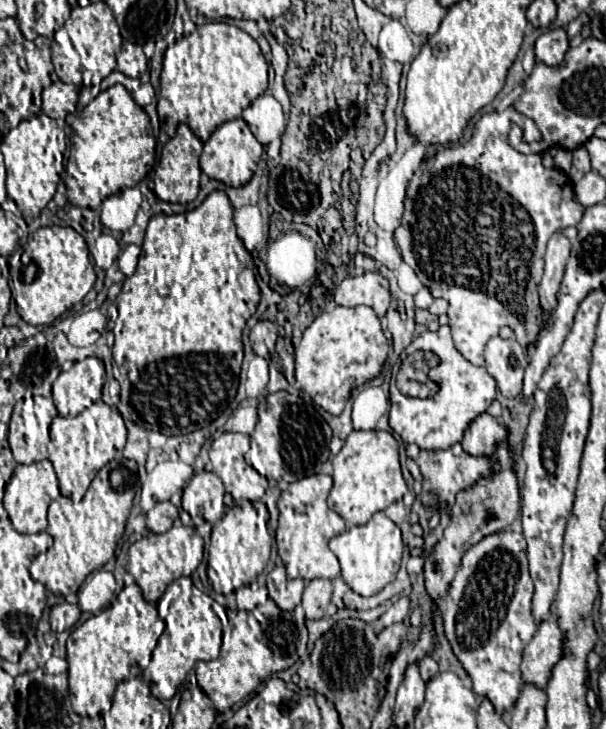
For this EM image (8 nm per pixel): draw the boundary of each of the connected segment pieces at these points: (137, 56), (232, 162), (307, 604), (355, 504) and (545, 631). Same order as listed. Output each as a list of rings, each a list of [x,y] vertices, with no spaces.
[[[124,43],[118,57],[118,71],[122,71],[128,77],[140,77],[140,73],[146,71],[148,61],[144,57],[144,51],[136,43]]]
[[[234,119],[234,121],[222,123],[210,135],[210,139],[204,143],[204,153],[200,155],[200,169],[210,179],[222,181],[228,187],[242,187],[250,181],[260,157],[262,157],[262,145],[256,141],[256,137],[248,129],[246,121],[244,119]]]
[[[328,579],[308,581],[304,589],[304,597],[302,597],[306,619],[322,619],[330,599],[332,599],[332,581]]]
[[[352,431],[346,437],[340,453],[332,459],[332,465],[334,487],[328,497],[328,507],[348,525],[368,523],[376,511],[386,509],[408,493],[398,461],[398,441],[388,431]]]
[[[550,619],[538,627],[534,639],[524,647],[520,663],[522,681],[544,689],[548,671],[552,671],[552,663],[556,663],[556,655],[560,655],[560,629],[556,627],[556,621]]]

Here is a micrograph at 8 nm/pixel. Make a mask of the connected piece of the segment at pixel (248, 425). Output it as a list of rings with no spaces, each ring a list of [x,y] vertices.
[[[243,401],[233,414],[231,431],[250,435],[255,429],[257,420],[257,407],[247,402],[246,410],[246,401]]]

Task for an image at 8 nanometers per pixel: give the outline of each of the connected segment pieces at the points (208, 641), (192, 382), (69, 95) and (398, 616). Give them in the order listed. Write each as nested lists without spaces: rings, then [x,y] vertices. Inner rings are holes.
[[[182,577],[167,587],[157,603],[157,611],[159,618],[165,622],[165,629],[158,639],[156,649],[152,651],[152,661],[141,676],[145,683],[150,684],[152,695],[160,701],[166,701],[174,697],[186,675],[194,669],[196,661],[214,661],[218,657],[222,645],[221,616],[225,615],[226,619],[227,612],[210,596],[197,589],[190,577]]]
[[[212,191],[204,203],[196,211],[188,211],[186,215],[154,215],[148,223],[142,253],[138,259],[138,267],[132,277],[128,277],[122,285],[120,295],[116,297],[118,305],[118,319],[114,321],[114,344],[112,346],[113,359],[120,367],[122,373],[126,373],[130,381],[130,391],[128,391],[128,405],[132,407],[132,413],[138,417],[138,421],[150,429],[150,431],[160,431],[164,435],[186,435],[196,429],[208,427],[214,419],[216,413],[222,415],[222,411],[234,401],[236,389],[238,389],[238,375],[240,375],[240,365],[242,365],[242,331],[246,327],[246,321],[256,312],[258,301],[260,301],[260,289],[256,283],[254,275],[254,263],[246,247],[240,243],[236,235],[236,227],[232,221],[232,205],[230,199],[224,191]]]
[[[62,81],[52,83],[42,91],[42,111],[56,121],[64,121],[68,113],[76,111],[78,101],[78,87],[66,85]]]
[[[400,597],[400,599],[380,617],[380,621],[382,621],[384,627],[388,627],[388,625],[392,625],[392,623],[404,621],[404,619],[408,617],[408,613],[410,613],[410,599],[408,599],[408,597]]]

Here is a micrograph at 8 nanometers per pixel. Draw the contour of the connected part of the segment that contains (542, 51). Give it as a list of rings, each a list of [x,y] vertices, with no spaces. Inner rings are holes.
[[[562,27],[544,31],[536,39],[536,59],[538,61],[556,65],[560,63],[560,59],[564,59],[566,51],[568,51],[568,35],[566,35],[566,29]]]

